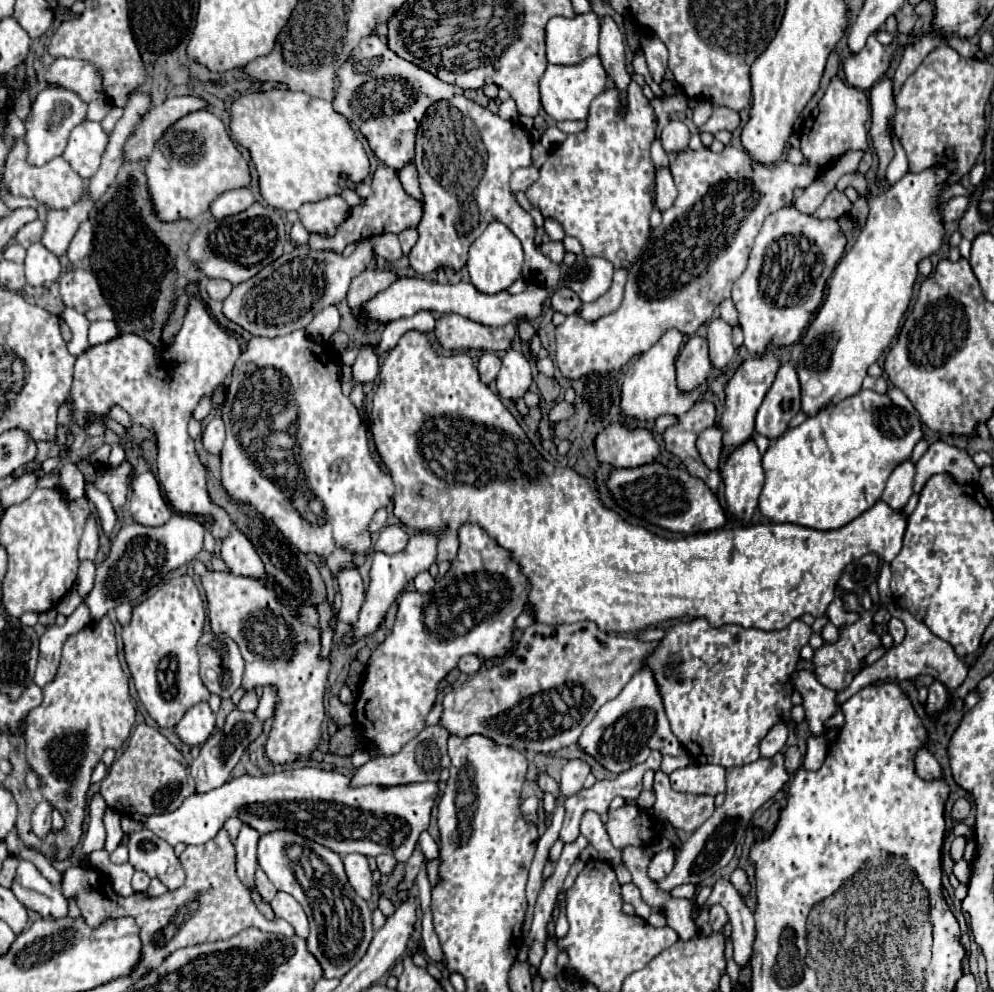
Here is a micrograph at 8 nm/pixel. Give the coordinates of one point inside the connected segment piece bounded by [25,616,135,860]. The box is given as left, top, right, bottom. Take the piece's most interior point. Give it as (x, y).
(86, 708)

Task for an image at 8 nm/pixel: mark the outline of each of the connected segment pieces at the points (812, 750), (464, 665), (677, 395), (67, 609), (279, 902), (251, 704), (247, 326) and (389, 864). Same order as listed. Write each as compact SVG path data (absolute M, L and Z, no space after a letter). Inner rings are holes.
M809 736L807 740L807 754L803 760L803 768L805 770L819 770L823 766L823 760L827 756L827 746L823 736Z
M473 654L471 656L463 656L459 660L459 670L463 674L475 674L479 668L481 668L481 660L477 656L473 656Z
M667 330L661 336L661 340L653 348L649 348L647 352L643 352L639 356L639 360L627 370L623 386L621 386L621 406L619 406L623 418L647 422L647 420L655 420L661 414L681 416L709 388L711 379L707 379L691 393L679 392L679 386L675 380L675 358L681 350L681 344L683 344L683 334L679 330Z
M73 588L61 602L59 602L59 606L57 606L57 612L59 614L65 614L65 616L71 616L73 614L73 610L77 608L81 604L81 596L77 594L77 590Z
M277 892L277 896L273 898L273 912L279 918L287 920L301 938L309 936L309 920L307 920L301 904L291 894Z
M251 690L251 692L247 692L247 694L241 698L241 702L237 704L237 708L239 708L241 712L255 712L255 710L257 710L257 702L259 702L259 698L257 698L255 690Z
M369 240L355 244L355 250L349 258L335 252L315 252L309 246L295 248L291 254L283 254L279 260L271 262L251 280L237 284L223 300L223 314L253 336L285 336L293 330L305 328L323 308L345 300L351 280L359 276L371 264L371 260L373 248ZM247 296L251 296L251 310L245 308Z
M381 854L376 857L376 864L381 874L390 875L398 862L394 857L389 856L388 854Z

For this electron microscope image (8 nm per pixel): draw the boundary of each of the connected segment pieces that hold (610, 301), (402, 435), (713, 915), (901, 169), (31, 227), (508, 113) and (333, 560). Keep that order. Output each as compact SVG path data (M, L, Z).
M615 270L613 284L611 284L609 292L605 292L599 300L595 300L591 304L583 304L583 308L577 312L577 316L581 316L587 322L595 322L595 320L615 312L615 308L619 308L619 304L623 300L625 280L627 280L627 270Z
M413 330L413 332L403 334L399 344L391 350L391 354L387 354L385 362L381 364L379 378L381 378L381 384L379 384L377 394L373 398L371 434L373 434L375 448L395 482L393 514L405 526L419 528L419 530L425 530L425 532L431 532L433 536L437 536L437 540L439 540L437 542L437 562L453 560L457 556L457 548L459 548L457 530L461 524L469 522L469 524L481 526L501 548L505 548L511 554L511 560L515 560L519 564L521 572L527 576L527 580L531 584L527 604L531 606L531 610L535 614L535 622L541 622L541 624L573 624L579 620L589 620L589 622L595 622L603 632L619 632L619 634L631 632L633 634L633 632L645 630L651 624L663 624L671 618L677 620L677 618L689 616L689 618L707 618L709 624L715 628L719 628L723 624L737 624L743 628L753 626L759 630L781 630L805 612L813 614L815 618L823 616L829 602L835 598L835 586L841 578L841 572L851 560L861 558L867 552L877 552L885 562L891 562L901 550L907 518L901 514L901 510L893 510L881 500L875 506L871 506L867 512L863 512L861 516L857 516L855 520L851 520L849 524L845 524L837 530L823 530L821 532L821 530L813 530L813 528L805 528L805 526L797 526L797 524L789 524L789 522L787 524L773 524L771 522L771 524L757 524L757 526L747 526L747 528L723 528L723 530L713 530L707 534L665 540L665 538L649 532L647 528L633 526L633 524L625 522L617 512L607 510L599 498L599 490L597 490L593 476L581 476L573 468L551 466L529 442L523 428L517 424L517 420L511 416L511 412L501 404L499 396L493 394L479 380L477 368L469 356L465 356L465 354L437 356L433 352L433 346L429 344L429 340L425 338L425 334Z
M715 904L711 910L709 910L709 920L711 920L711 926L713 926L713 930L723 930L725 928L725 924L727 924L727 912L719 906L719 904Z
M893 138L893 146L895 146L895 156L893 156L893 160L891 160L889 168L887 168L887 182L889 184L895 184L897 180L901 180L907 174L907 168L909 168L905 150L901 148L897 138Z
M33 220L29 224L25 224L17 234L15 234L15 242L21 244L23 248L27 248L33 242L39 242L43 236L43 222L41 220Z
M511 98L499 104L499 116L501 116L503 120L511 120L511 122L517 120L519 112L517 112L517 106L515 106L515 102L513 102Z
M337 548L329 558L327 558L327 566L333 570L333 574L337 574L337 570L341 566L351 566L353 558L349 558L349 552L345 548Z

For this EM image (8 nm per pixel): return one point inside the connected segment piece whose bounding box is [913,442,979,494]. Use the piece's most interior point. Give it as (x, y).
(940, 457)

